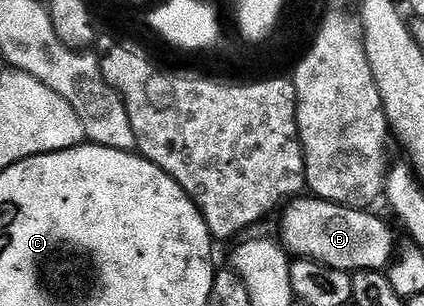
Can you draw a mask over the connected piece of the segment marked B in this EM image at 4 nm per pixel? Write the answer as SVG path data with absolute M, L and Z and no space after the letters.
M300 197L290 200L282 208L282 215L283 219L278 220L278 242L284 251L300 259L312 259L326 267L354 273L386 270L396 256L397 247L395 251L395 235L392 229L379 216L373 214L372 210L337 205L314 197Z

